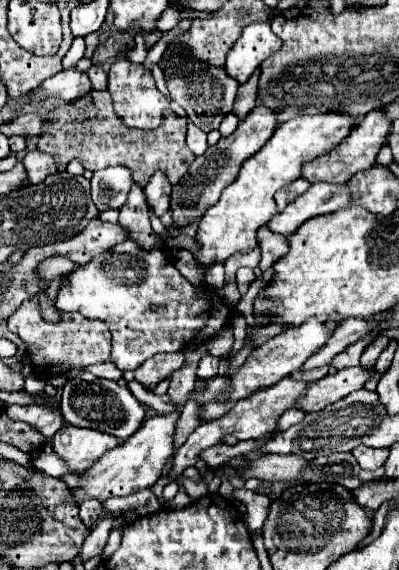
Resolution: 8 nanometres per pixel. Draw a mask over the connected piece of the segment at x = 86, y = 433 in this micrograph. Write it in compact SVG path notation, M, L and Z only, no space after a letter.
M64 426L52 438L54 452L68 464L72 472L88 470L102 454L118 446L118 438L106 432Z

